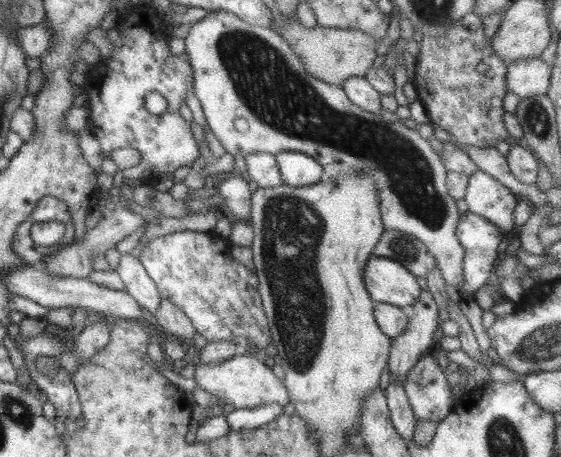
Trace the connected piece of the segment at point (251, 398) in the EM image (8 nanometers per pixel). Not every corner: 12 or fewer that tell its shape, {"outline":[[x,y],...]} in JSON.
{"outline":[[239,352],[198,363],[200,389],[236,409],[289,396],[262,357]]}

